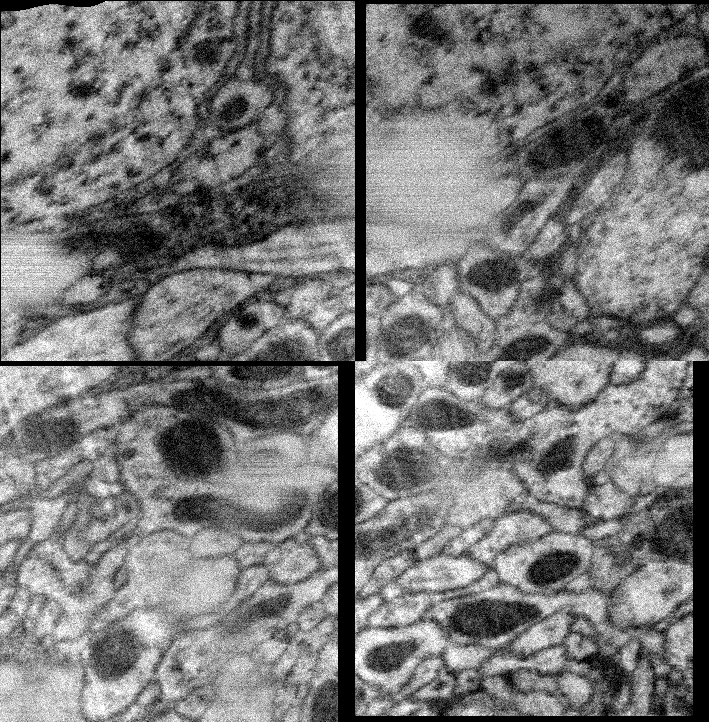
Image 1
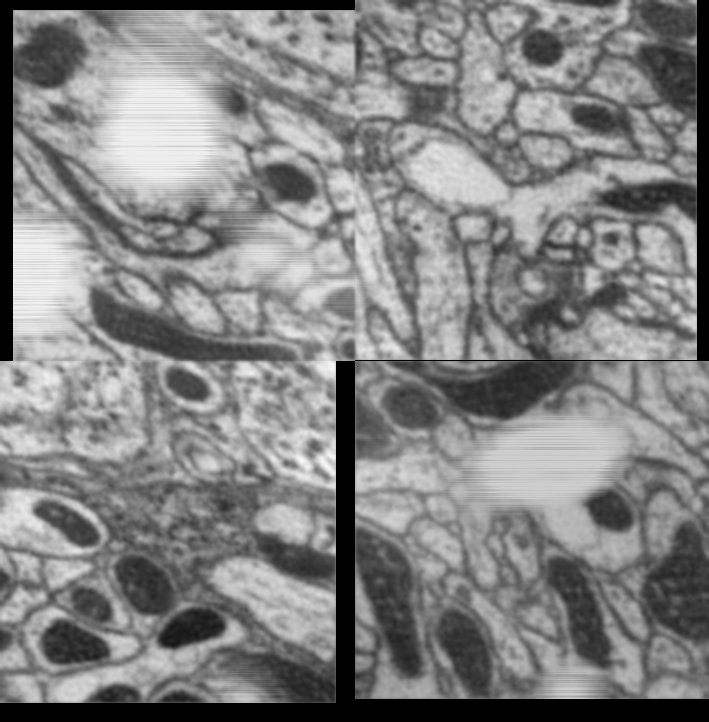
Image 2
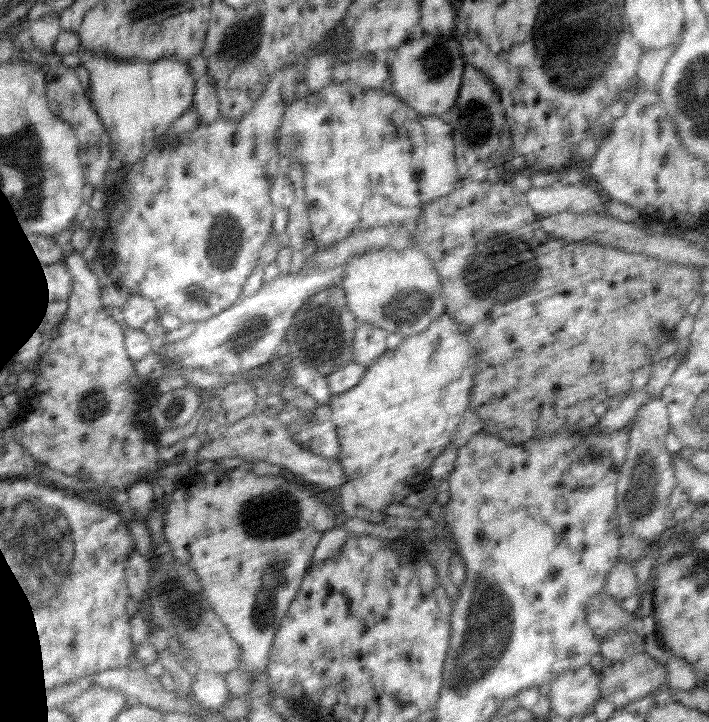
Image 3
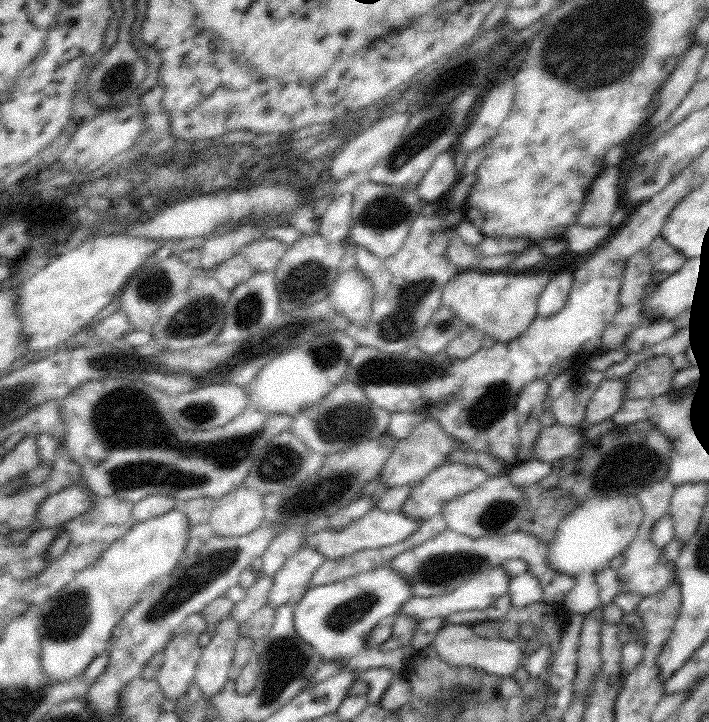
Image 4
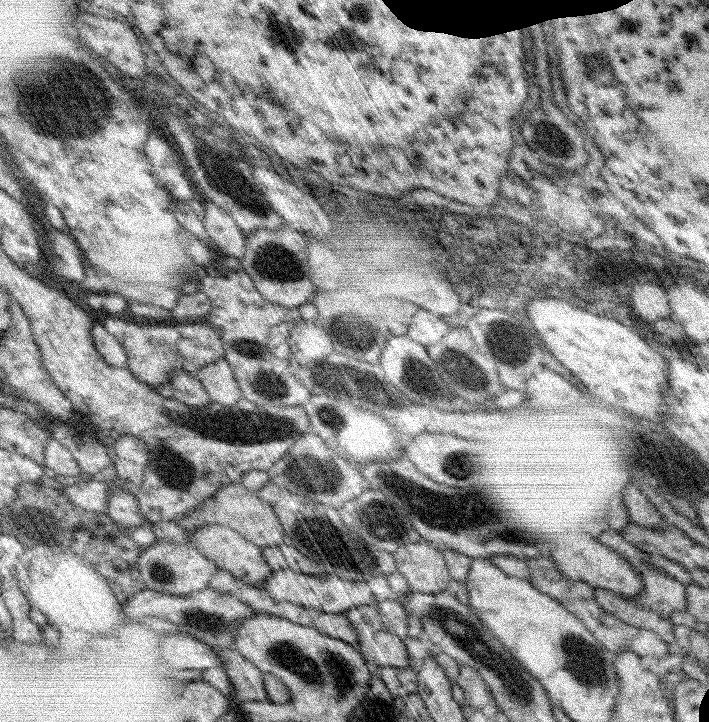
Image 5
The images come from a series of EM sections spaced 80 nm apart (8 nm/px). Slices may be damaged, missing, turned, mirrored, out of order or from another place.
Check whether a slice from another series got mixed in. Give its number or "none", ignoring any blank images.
3

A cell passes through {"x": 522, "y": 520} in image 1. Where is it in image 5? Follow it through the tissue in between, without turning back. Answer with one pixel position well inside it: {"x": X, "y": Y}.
{"x": 229, "y": 550}

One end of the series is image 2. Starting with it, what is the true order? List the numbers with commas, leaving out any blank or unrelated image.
2, 5, 4, 1

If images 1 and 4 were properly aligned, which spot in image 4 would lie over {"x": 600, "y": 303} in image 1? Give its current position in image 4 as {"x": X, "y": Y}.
{"x": 494, "y": 239}

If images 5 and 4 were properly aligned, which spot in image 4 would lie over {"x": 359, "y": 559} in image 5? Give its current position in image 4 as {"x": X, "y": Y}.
{"x": 300, "y": 502}

